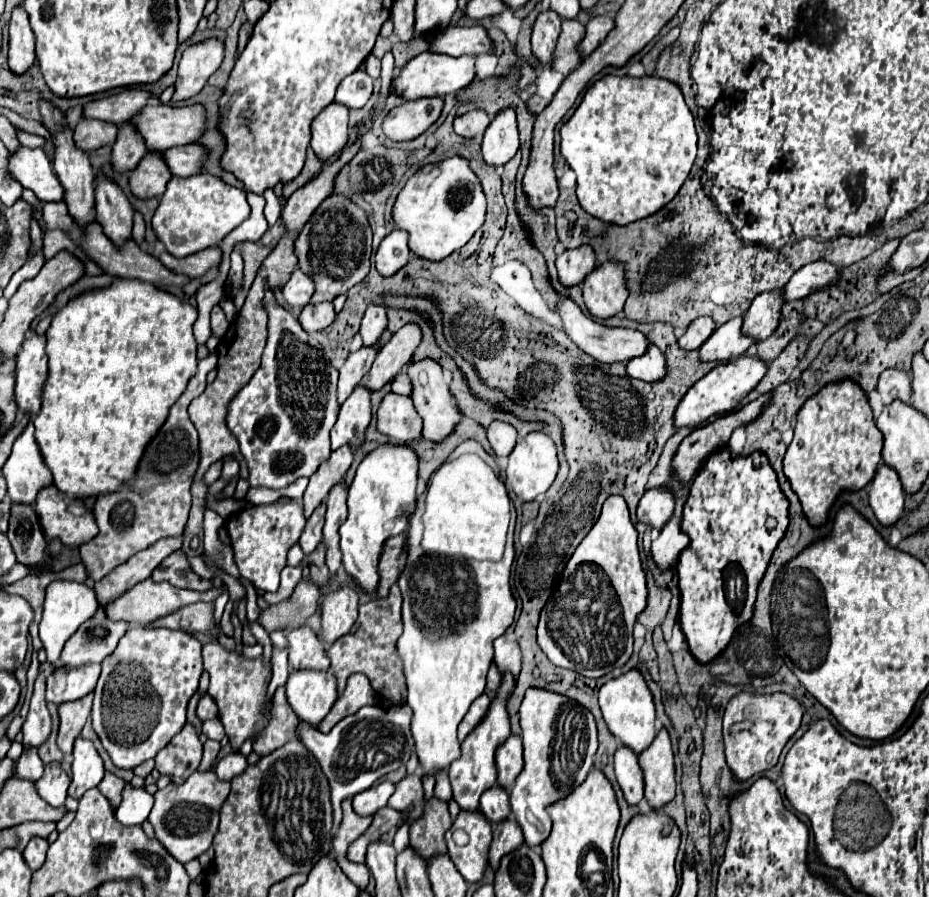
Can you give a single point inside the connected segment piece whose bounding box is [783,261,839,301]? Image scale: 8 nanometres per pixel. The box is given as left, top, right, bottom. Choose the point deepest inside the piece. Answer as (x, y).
(813, 275)

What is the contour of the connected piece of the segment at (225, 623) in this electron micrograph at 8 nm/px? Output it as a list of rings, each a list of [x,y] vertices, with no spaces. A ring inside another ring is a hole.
[[[229,600],[227,602],[227,605],[225,606],[222,619],[220,622],[222,632],[229,637],[233,637],[234,635],[234,627],[230,621],[233,607],[234,607],[233,602]]]

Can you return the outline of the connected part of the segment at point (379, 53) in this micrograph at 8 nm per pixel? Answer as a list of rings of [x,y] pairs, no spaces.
[[[379,35],[376,39],[372,54],[381,59],[387,52],[391,51],[391,41]]]

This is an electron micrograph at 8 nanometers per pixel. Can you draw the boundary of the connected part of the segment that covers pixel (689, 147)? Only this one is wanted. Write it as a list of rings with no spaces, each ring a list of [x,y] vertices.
[[[605,75],[603,79],[595,81],[587,89],[573,117],[561,127],[559,133],[561,155],[577,175],[577,197],[581,207],[593,217],[617,225],[627,225],[631,221],[643,219],[667,205],[687,179],[697,153],[693,115],[683,99],[681,89],[673,81],[655,75]]]

